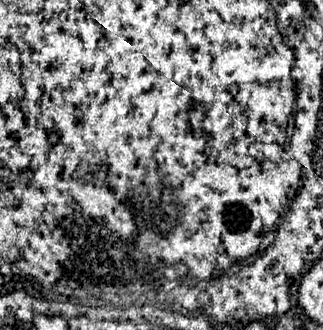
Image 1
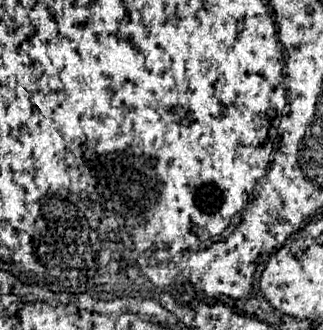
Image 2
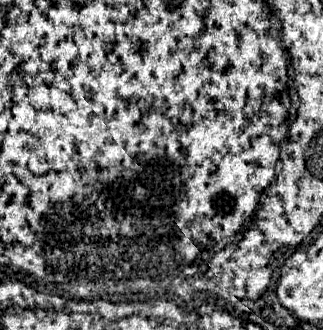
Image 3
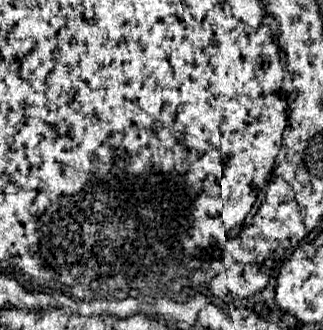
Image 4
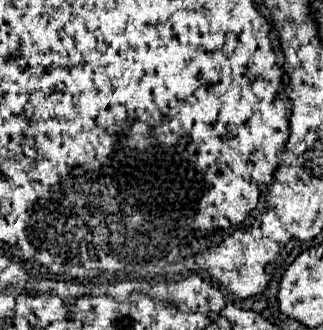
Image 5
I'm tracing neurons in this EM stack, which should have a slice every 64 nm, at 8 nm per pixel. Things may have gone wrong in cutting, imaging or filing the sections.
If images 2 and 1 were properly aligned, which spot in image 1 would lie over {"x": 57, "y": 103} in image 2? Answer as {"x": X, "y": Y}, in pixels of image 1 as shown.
{"x": 82, "y": 129}

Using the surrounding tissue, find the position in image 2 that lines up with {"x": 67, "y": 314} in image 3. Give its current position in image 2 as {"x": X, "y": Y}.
{"x": 53, "y": 304}

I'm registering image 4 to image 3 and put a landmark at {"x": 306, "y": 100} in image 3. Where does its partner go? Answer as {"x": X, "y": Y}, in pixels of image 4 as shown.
{"x": 308, "y": 98}

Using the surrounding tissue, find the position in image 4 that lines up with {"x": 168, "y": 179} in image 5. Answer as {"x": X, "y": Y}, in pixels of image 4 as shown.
{"x": 165, "y": 195}

